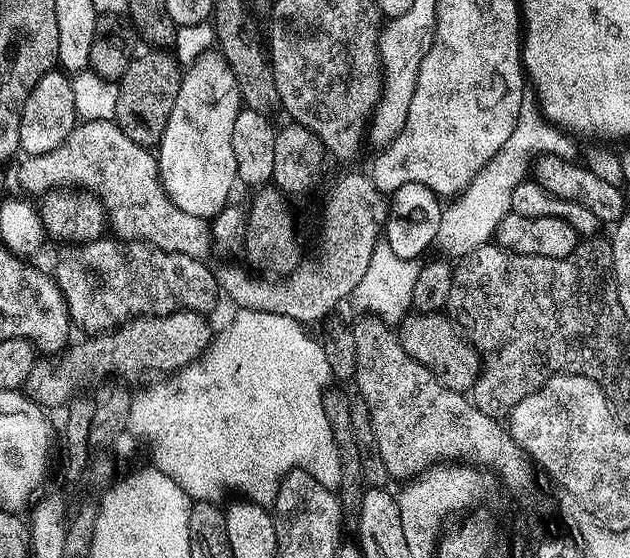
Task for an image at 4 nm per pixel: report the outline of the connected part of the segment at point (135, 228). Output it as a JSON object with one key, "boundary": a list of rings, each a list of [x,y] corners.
{"boundary":[[[81,121],[73,126],[67,139],[63,139],[63,143],[55,147],[55,151],[47,151],[34,157],[26,156],[24,160],[17,169],[17,181],[23,188],[36,195],[42,195],[57,186],[80,186],[89,190],[105,205],[112,232],[118,238],[126,241],[146,241],[163,251],[182,252],[183,255],[198,258],[204,258],[209,245],[211,246],[210,222],[203,217],[187,215],[171,203],[161,186],[156,156],[146,146],[128,138],[113,121]]]}

